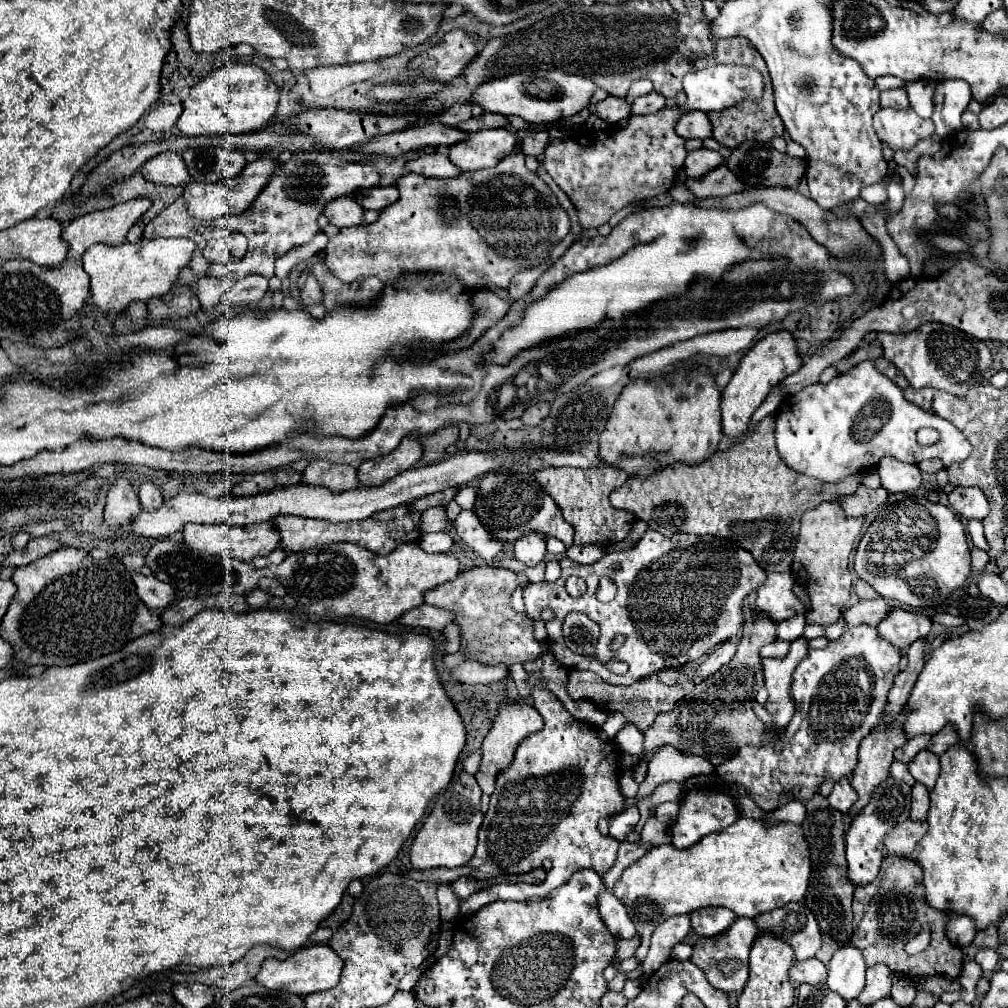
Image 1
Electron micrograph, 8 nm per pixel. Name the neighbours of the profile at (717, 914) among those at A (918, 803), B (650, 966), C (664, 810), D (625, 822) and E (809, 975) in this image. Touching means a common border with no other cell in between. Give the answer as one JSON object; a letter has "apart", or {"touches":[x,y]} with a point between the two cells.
{"A":"apart","B":{"touches":[690,923]},"C":"apart","D":"apart","E":"apart"}

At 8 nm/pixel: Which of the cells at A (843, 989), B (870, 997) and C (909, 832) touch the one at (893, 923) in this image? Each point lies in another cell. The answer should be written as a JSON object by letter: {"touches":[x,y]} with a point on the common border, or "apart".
{"A":{"touches":[860,951]},"B":{"touches":[883,964]},"C":{"touches":[900,857]}}

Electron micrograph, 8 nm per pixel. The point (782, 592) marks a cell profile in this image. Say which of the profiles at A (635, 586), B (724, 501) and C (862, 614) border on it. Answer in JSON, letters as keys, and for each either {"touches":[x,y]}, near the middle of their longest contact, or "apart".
{"A":{"touches":[762,583]},"B":{"touches":[778,571]},"C":"apart"}

